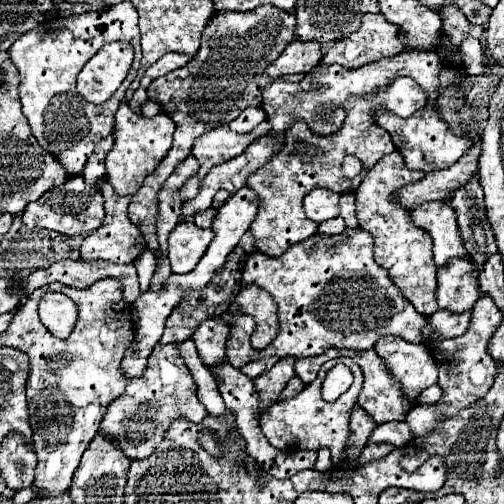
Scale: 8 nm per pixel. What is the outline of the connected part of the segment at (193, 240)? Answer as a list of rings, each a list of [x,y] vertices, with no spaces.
[[[192,222],[176,224],[168,238],[168,260],[172,264],[172,272],[190,272],[206,252],[212,238],[212,230],[198,228]]]

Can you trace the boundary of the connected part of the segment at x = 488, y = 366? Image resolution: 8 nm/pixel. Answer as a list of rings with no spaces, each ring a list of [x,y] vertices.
[[[482,296],[472,308],[470,328],[464,332],[464,336],[442,342],[442,348],[438,348],[438,356],[434,356],[434,360],[438,362],[438,370],[440,370],[438,384],[444,388],[444,396],[438,404],[416,404],[408,412],[406,422],[408,422],[414,438],[424,438],[424,436],[432,434],[438,422],[472,406],[476,400],[484,398],[486,392],[492,388],[492,382],[494,382],[498,370],[496,370],[492,356],[486,352],[486,344],[500,322],[502,322],[502,312],[496,308],[496,304],[490,300],[490,296]]]

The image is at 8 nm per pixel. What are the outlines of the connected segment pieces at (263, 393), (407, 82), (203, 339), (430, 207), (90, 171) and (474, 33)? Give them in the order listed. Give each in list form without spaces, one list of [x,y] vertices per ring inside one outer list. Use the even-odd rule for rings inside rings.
[[[286,356],[286,358],[280,358],[268,372],[256,376],[252,382],[254,382],[254,388],[258,392],[258,410],[264,412],[268,410],[276,400],[278,396],[282,394],[282,390],[286,388],[288,380],[294,376],[294,358],[292,356]]]
[[[398,76],[390,84],[378,88],[372,96],[350,96],[344,104],[346,118],[340,130],[328,136],[320,136],[308,128],[306,122],[294,122],[284,132],[282,150],[274,154],[262,168],[258,168],[250,178],[248,186],[258,192],[258,213],[252,222],[252,232],[258,244],[258,250],[268,256],[284,254],[298,240],[306,240],[316,234],[318,224],[306,218],[302,200],[314,188],[326,188],[332,192],[354,192],[366,172],[386,154],[394,152],[392,138],[384,128],[376,124],[376,110],[386,108],[396,116],[410,116],[426,104],[426,92],[408,76]],[[346,154],[354,154],[362,162],[362,172],[356,178],[342,176],[340,164]]]
[[[220,318],[206,320],[206,324],[200,324],[198,332],[194,332],[192,336],[196,342],[198,354],[202,356],[202,362],[212,370],[228,362],[226,336],[228,336],[228,326],[222,324]]]
[[[426,202],[412,210],[412,222],[422,224],[434,240],[434,262],[436,266],[446,266],[450,258],[468,258],[460,230],[456,224],[454,210],[444,202]]]
[[[108,136],[108,138],[100,140],[100,144],[94,148],[92,156],[88,158],[88,162],[82,170],[82,176],[84,176],[84,180],[90,188],[96,186],[102,180],[102,176],[104,176],[104,158],[106,158],[108,150],[112,148],[112,144],[114,144],[114,136]]]
[[[444,6],[440,18],[442,18],[442,34],[446,32],[454,46],[458,46],[466,38],[482,38],[484,28],[480,24],[468,22],[468,18],[456,6]]]

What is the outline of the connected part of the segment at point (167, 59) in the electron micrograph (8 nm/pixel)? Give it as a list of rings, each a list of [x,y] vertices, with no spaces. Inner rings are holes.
[[[176,52],[162,56],[158,62],[154,62],[154,64],[144,72],[144,76],[142,76],[142,80],[140,80],[140,86],[146,88],[154,78],[164,76],[164,74],[168,74],[168,72],[172,72],[172,70],[184,66],[188,60],[190,60],[190,56],[182,56],[182,54],[176,54]]]

